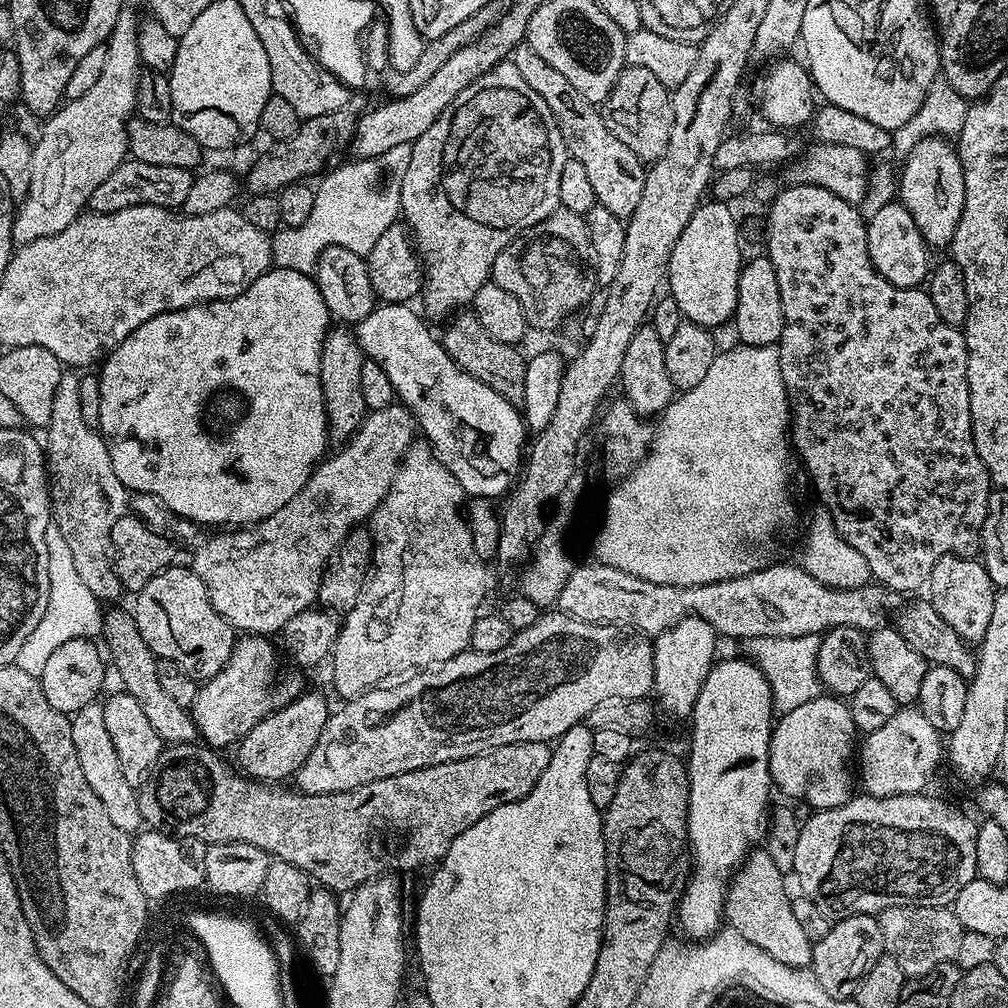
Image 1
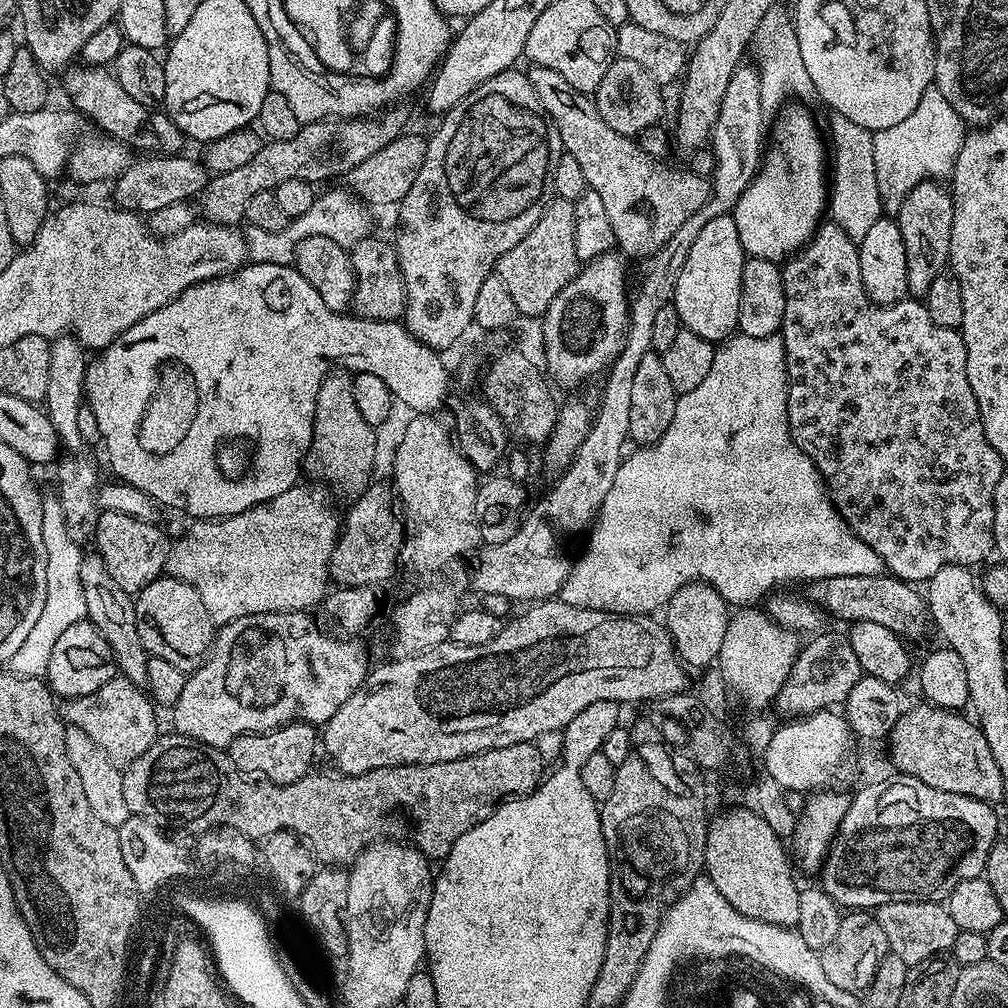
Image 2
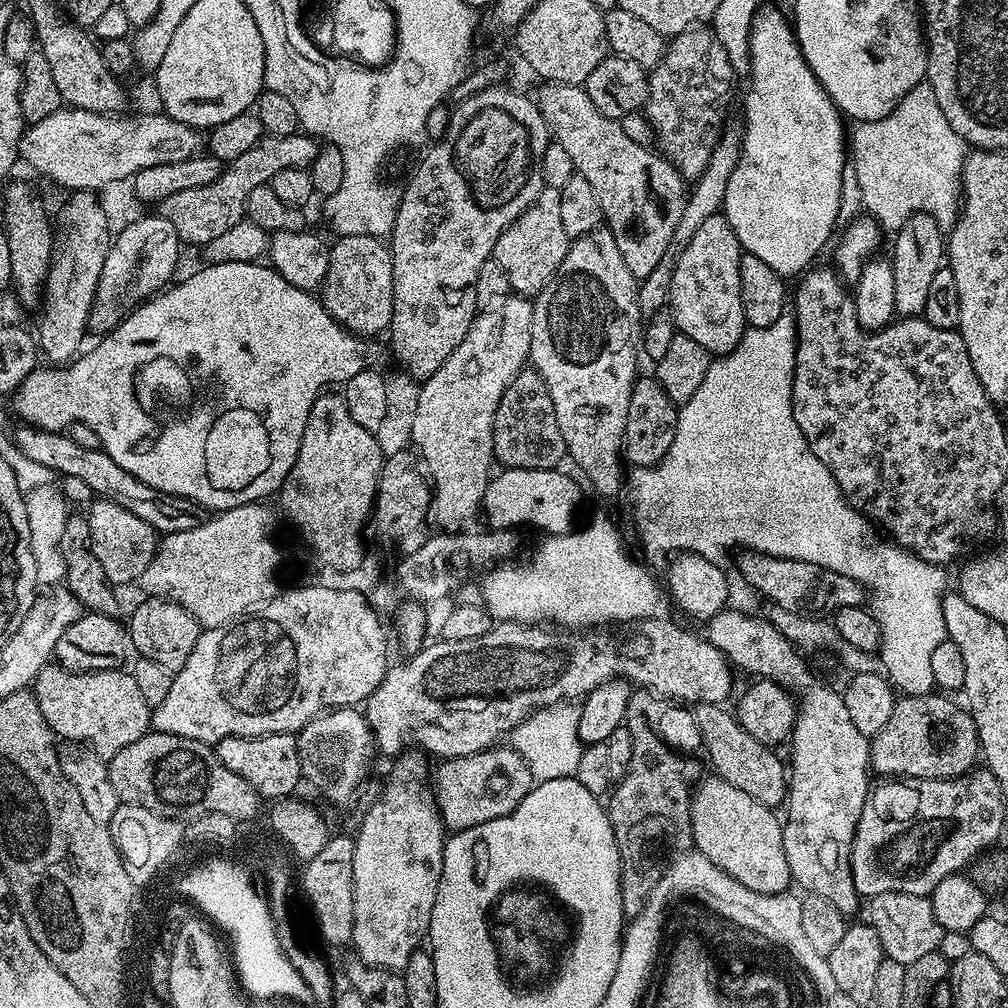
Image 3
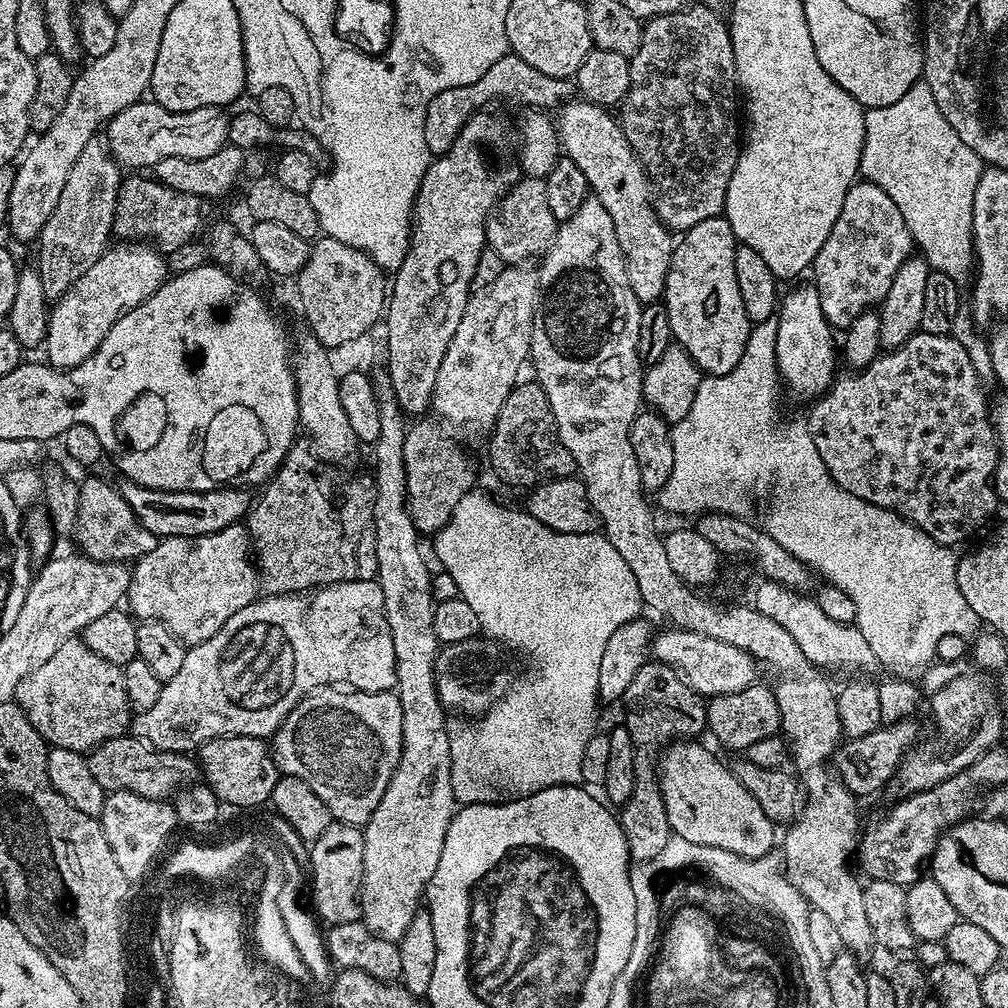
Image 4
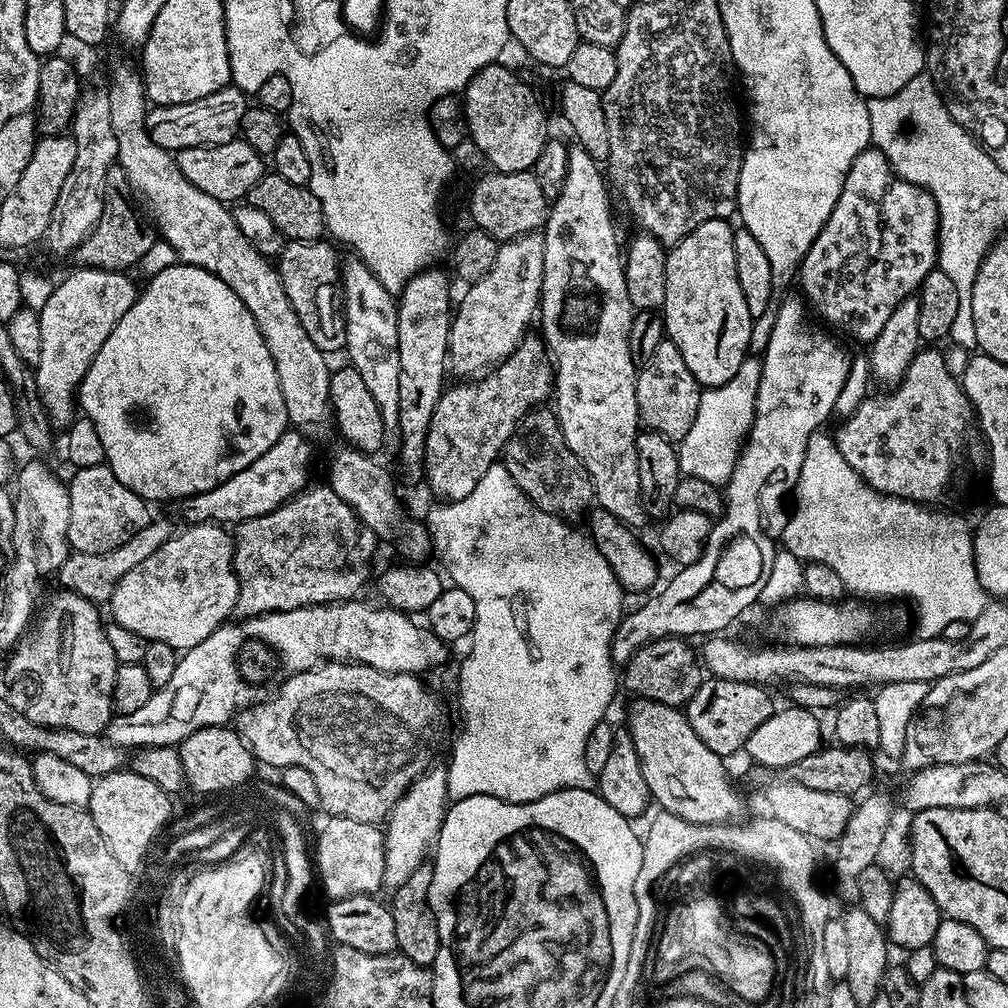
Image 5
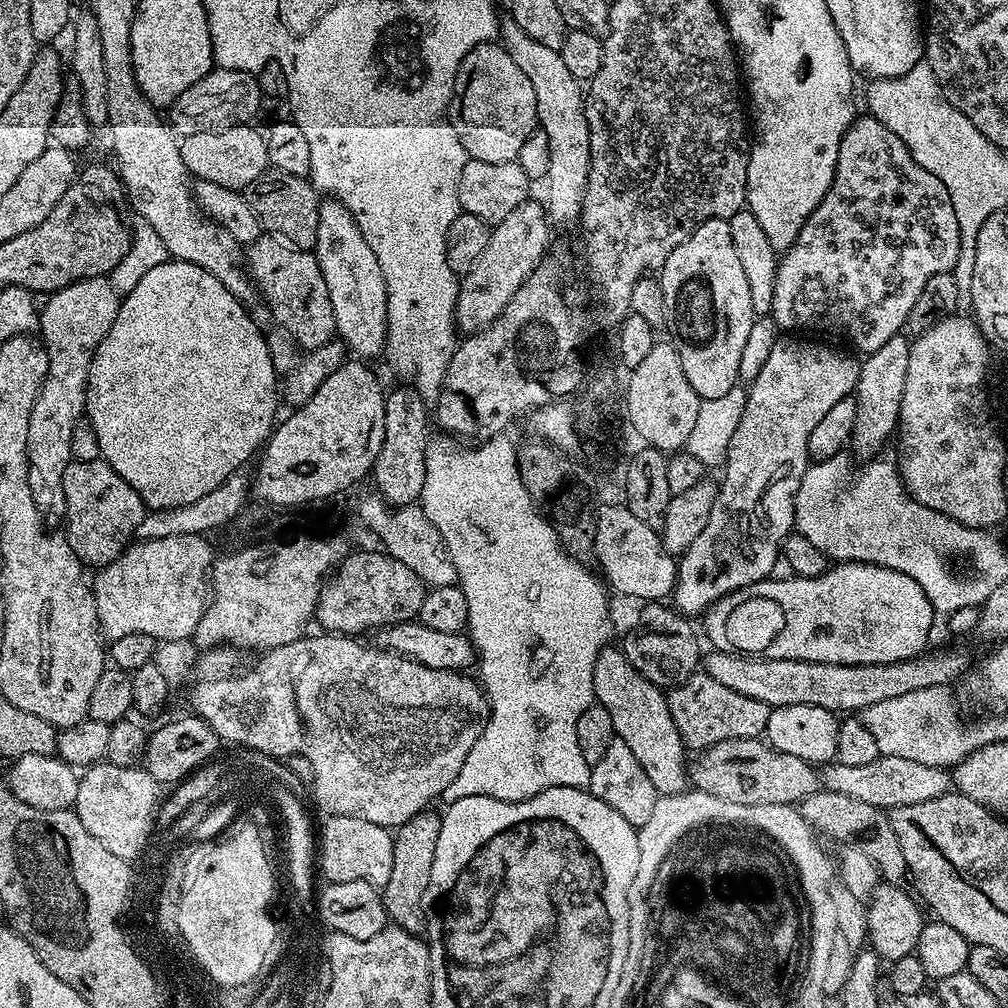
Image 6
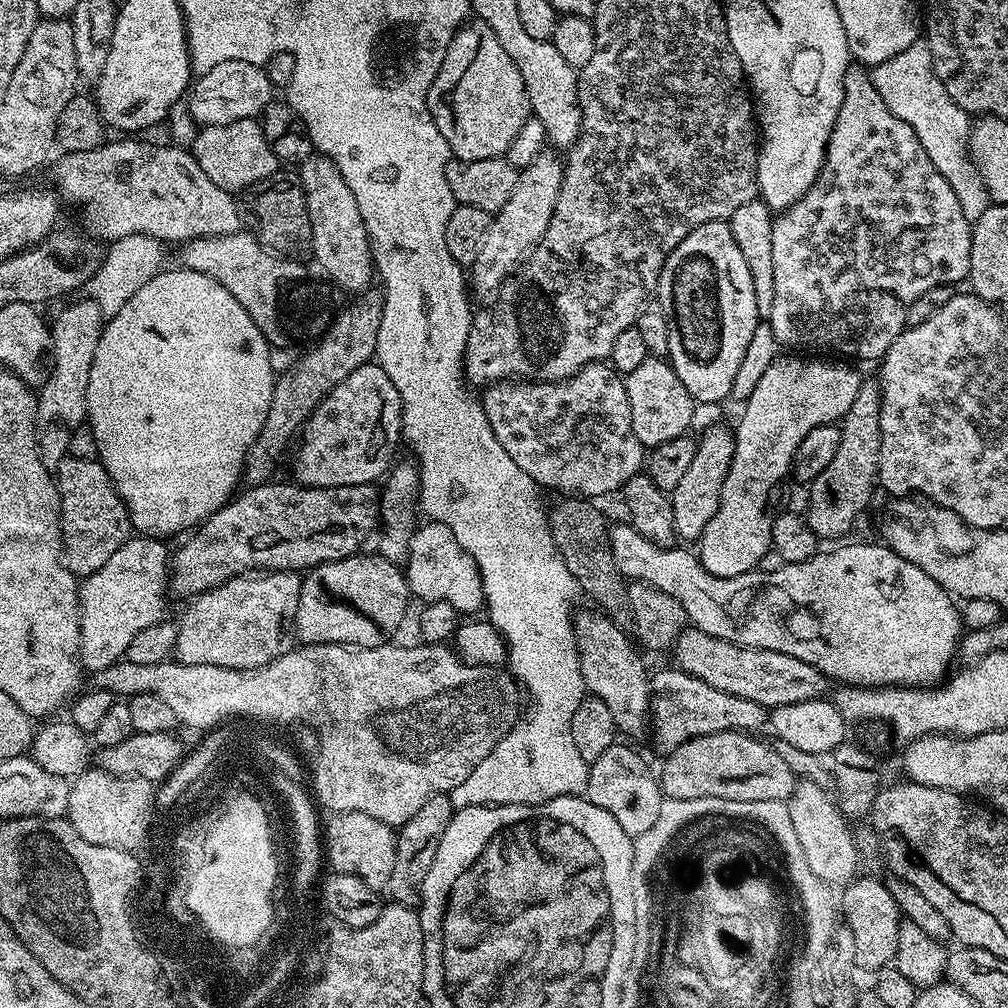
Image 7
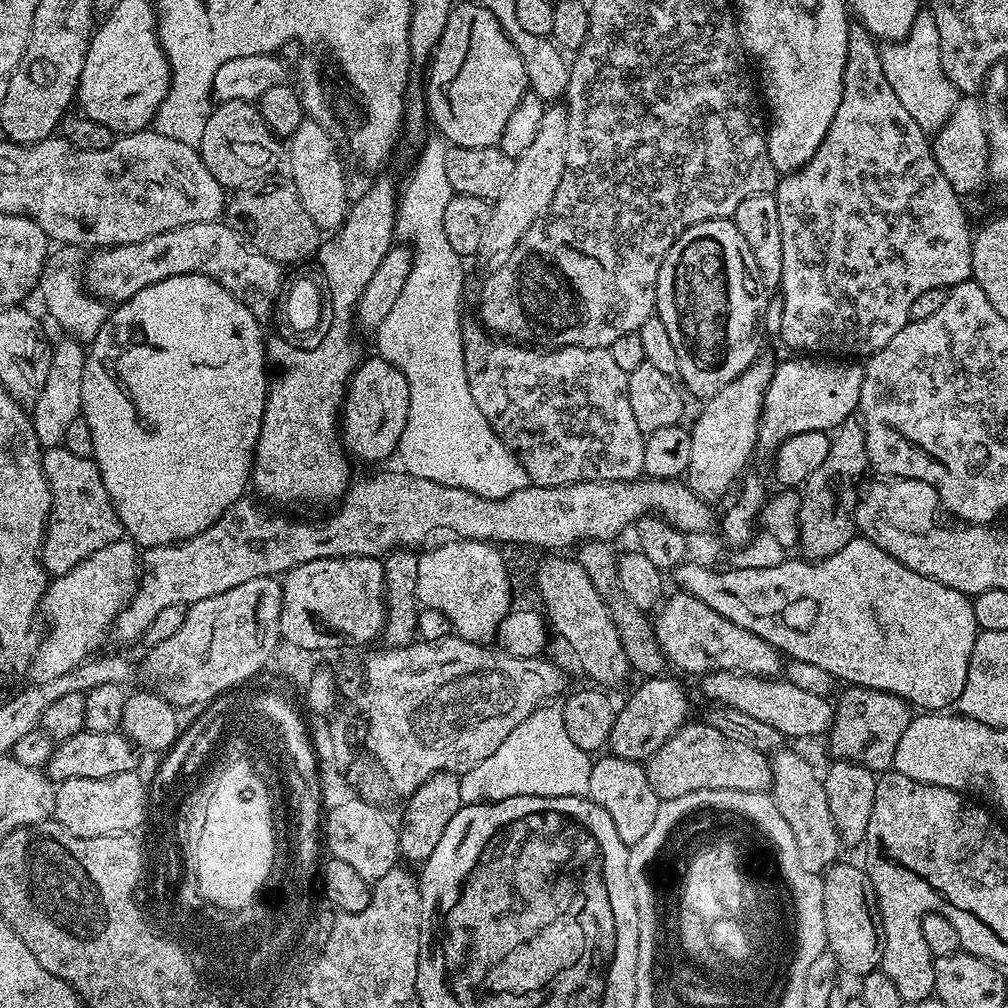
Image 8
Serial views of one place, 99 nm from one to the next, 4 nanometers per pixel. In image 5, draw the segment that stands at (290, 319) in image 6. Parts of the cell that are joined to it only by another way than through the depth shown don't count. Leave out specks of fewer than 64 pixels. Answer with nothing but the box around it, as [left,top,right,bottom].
[278,239,346,354]

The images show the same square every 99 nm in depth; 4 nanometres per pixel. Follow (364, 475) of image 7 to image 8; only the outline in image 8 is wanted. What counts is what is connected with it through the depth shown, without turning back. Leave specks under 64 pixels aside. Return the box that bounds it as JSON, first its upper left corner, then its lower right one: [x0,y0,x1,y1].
[342,354,410,463]

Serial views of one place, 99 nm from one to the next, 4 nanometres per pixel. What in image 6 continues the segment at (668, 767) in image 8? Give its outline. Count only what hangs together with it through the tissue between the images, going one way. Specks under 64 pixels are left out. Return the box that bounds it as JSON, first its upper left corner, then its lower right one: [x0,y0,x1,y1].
[690,738,822,806]

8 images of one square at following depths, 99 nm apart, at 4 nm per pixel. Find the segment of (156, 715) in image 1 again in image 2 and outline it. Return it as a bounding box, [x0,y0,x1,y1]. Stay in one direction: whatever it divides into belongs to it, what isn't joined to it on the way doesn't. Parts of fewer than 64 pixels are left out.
[79,555,148,685]

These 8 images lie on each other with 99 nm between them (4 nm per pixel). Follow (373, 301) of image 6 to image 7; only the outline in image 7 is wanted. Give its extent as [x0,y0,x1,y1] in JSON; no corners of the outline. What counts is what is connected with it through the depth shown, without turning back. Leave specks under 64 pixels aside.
[298,154,374,294]

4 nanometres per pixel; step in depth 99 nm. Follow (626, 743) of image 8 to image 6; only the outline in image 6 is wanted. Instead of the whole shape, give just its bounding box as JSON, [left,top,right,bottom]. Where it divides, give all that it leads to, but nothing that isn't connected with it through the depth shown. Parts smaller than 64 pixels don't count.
[667,670,772,750]

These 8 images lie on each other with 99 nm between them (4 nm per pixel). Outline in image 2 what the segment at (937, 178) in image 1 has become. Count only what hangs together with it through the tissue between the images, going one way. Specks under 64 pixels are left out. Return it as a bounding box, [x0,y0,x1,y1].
[894,180,954,298]

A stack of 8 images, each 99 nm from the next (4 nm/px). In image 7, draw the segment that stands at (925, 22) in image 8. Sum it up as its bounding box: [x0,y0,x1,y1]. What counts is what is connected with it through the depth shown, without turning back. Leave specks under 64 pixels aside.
[870,39,990,222]

